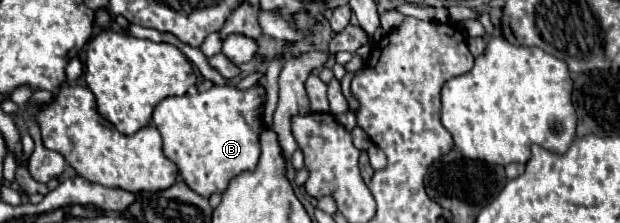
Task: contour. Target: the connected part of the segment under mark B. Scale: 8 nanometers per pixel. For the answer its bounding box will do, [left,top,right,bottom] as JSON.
[153,86,265,198]

